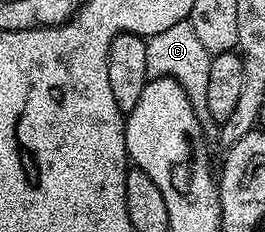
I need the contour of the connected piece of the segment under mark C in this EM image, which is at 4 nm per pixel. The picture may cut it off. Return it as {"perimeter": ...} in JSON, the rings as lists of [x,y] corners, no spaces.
{"perimeter":[[[191,20],[179,21],[174,23],[173,27],[157,32],[146,39],[146,45],[146,67],[149,78],[172,77],[179,82],[186,91],[200,124],[204,127],[205,137],[213,138],[217,134],[218,125],[213,121],[207,106],[207,88],[210,83],[210,63],[213,56],[206,51],[206,47],[198,38]]]}

